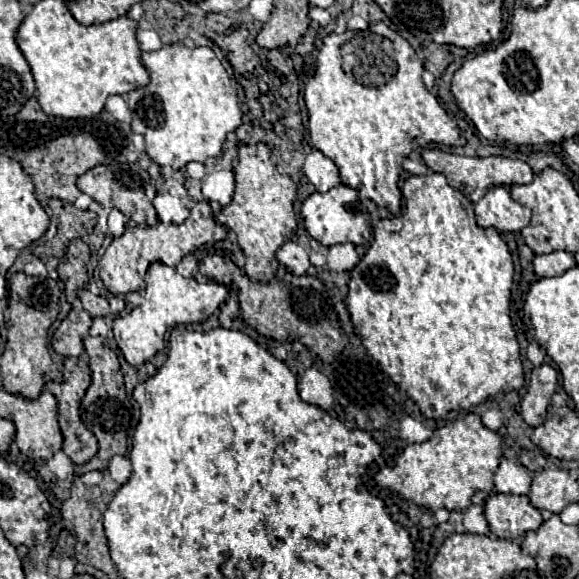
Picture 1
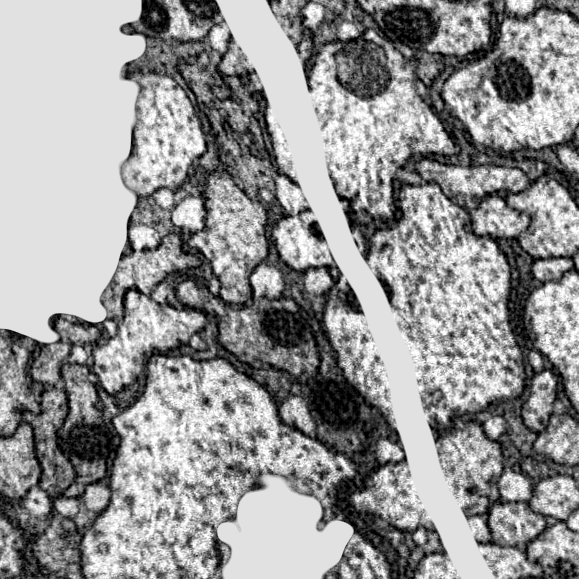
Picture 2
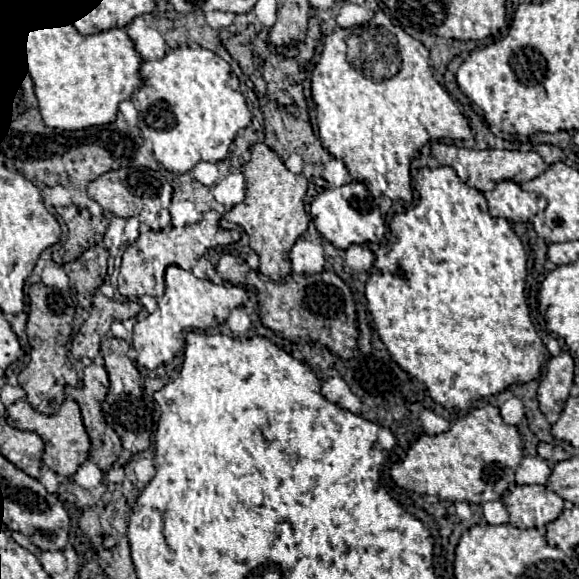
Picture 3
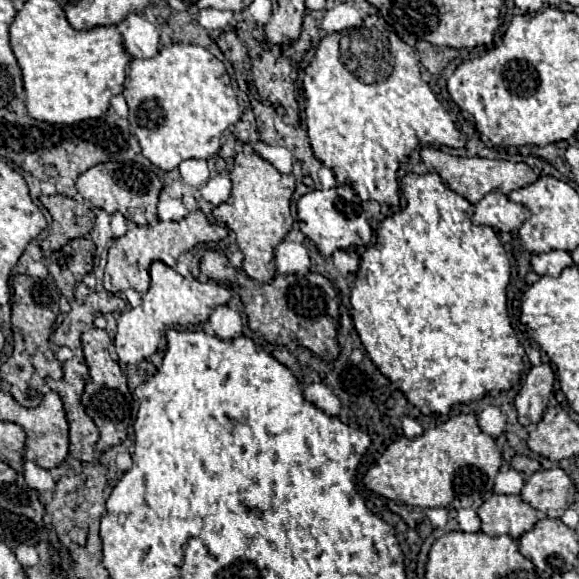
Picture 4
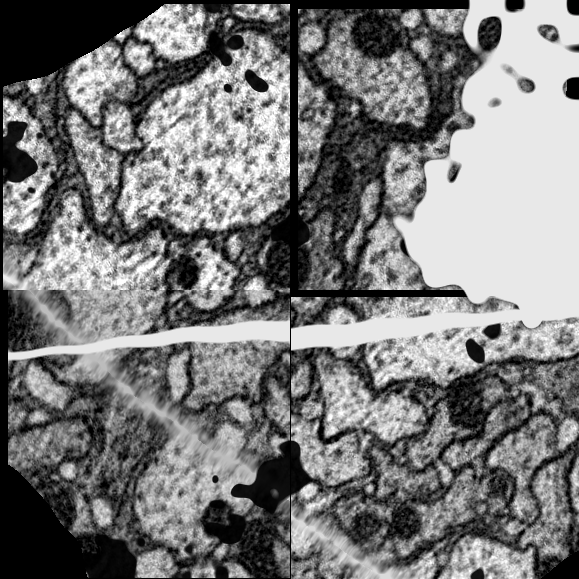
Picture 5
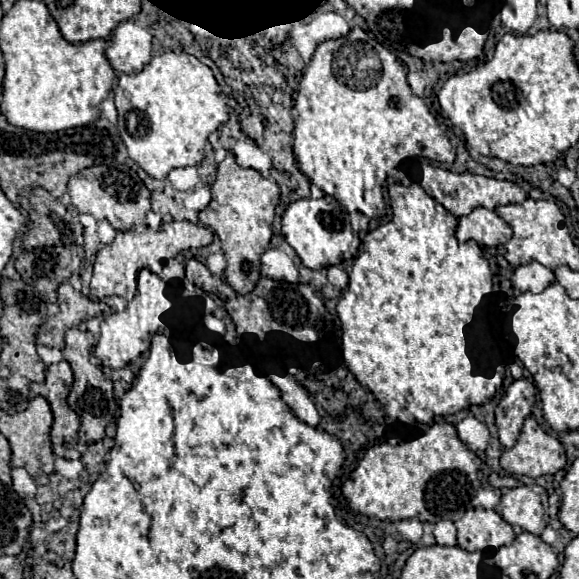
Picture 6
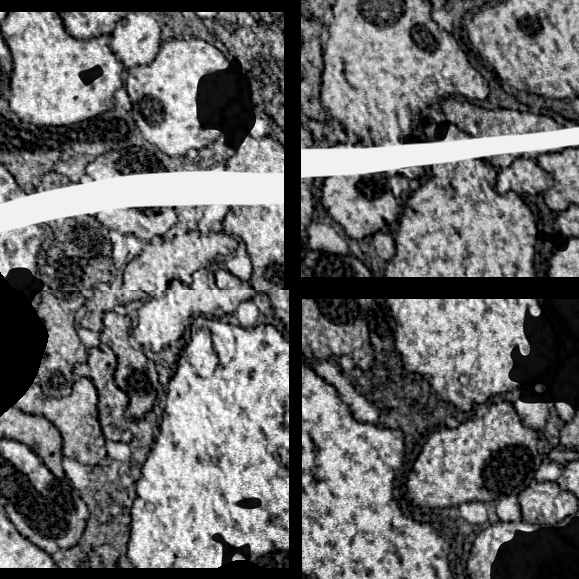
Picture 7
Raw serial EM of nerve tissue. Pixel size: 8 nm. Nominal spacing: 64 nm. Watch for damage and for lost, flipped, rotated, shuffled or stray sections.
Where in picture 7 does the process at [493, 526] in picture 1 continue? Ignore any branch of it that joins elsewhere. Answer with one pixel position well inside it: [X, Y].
[543, 503]

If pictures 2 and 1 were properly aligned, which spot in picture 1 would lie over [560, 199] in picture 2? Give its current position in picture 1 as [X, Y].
[564, 194]

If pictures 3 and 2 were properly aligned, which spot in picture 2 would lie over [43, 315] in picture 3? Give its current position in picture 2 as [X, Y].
[4, 337]

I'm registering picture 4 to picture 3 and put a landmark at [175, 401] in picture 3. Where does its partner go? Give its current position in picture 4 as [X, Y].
[155, 397]

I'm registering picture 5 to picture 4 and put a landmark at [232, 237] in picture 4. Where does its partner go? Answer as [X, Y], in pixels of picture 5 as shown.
[272, 370]

